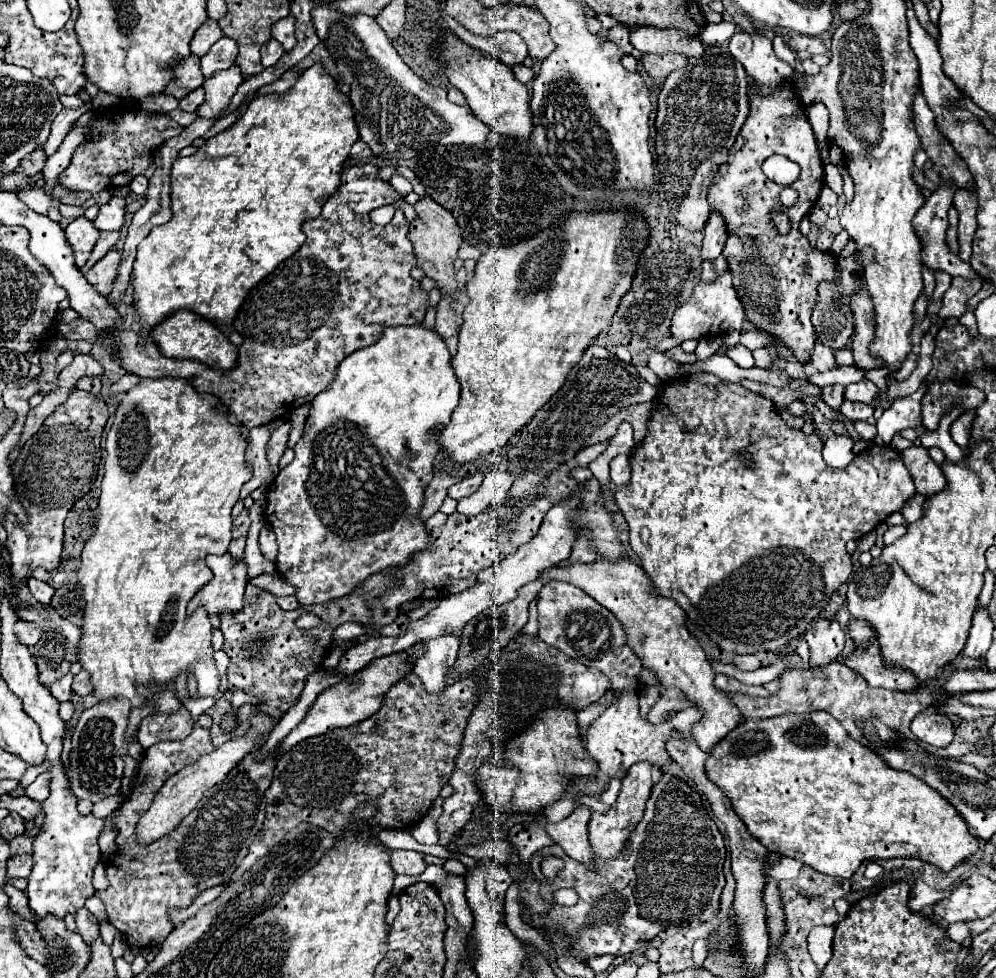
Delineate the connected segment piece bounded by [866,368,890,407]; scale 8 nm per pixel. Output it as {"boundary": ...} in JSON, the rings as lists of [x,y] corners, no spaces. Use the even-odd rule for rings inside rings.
{"boundary":[[[875,368],[869,370],[866,373],[866,378],[873,382],[878,388],[878,393],[874,399],[873,406],[876,407],[880,402],[880,396],[888,389],[888,385],[886,382],[886,377],[890,373],[889,368]]]}

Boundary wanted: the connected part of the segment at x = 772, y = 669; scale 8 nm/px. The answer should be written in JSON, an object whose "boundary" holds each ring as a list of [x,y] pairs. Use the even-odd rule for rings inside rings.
{"boundary":[[[707,657],[708,661],[712,664],[715,674],[725,674],[731,678],[735,678],[739,682],[746,685],[764,685],[777,678],[779,673],[782,673],[787,667],[787,662],[784,658],[778,658],[772,665],[768,667],[761,667],[753,672],[744,672],[730,664],[723,664],[719,661]]]}

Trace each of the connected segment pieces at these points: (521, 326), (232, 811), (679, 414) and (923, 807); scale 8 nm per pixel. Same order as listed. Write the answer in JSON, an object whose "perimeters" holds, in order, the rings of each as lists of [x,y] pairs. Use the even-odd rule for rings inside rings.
{"perimeters":[[[[634,208],[606,210],[606,212],[568,212],[568,216],[564,216],[564,220],[560,220],[560,224],[556,224],[556,228],[550,228],[548,232],[540,232],[540,236],[532,236],[532,240],[522,240],[520,244],[514,244],[514,246],[494,246],[480,256],[480,260],[476,262],[474,278],[466,284],[466,294],[470,300],[462,314],[464,326],[458,334],[458,352],[452,360],[452,368],[460,380],[460,386],[462,386],[460,404],[452,412],[452,422],[444,430],[438,432],[438,436],[440,436],[438,442],[442,444],[442,448],[446,448],[450,460],[454,460],[456,464],[466,464],[476,458],[488,456],[496,448],[506,446],[506,442],[526,422],[530,422],[532,416],[562,388],[568,372],[582,358],[582,354],[594,342],[594,338],[608,332],[608,328],[612,324],[612,316],[614,316],[622,296],[632,286],[632,280],[636,276],[636,264],[638,264],[648,240],[650,240],[650,228],[648,228],[642,212],[638,212]]],[[[182,673],[177,678],[175,687],[183,706],[195,721],[192,734],[184,740],[158,742],[150,746],[144,752],[144,760],[140,762],[136,784],[132,786],[124,804],[112,814],[112,824],[114,830],[118,832],[116,834],[118,850],[110,856],[106,866],[110,888],[98,892],[96,896],[100,896],[102,902],[106,904],[110,924],[118,928],[122,934],[126,934],[124,942],[130,948],[160,946],[166,940],[166,936],[176,928],[170,922],[170,910],[190,906],[192,900],[200,892],[204,892],[204,888],[226,884],[234,874],[234,870],[242,864],[242,858],[246,858],[248,848],[254,836],[262,830],[266,816],[264,792],[272,782],[272,772],[276,766],[276,754],[280,746],[274,746],[268,752],[268,756],[260,762],[256,760],[254,752],[244,756],[244,760],[240,760],[234,772],[230,772],[220,784],[204,792],[204,798],[200,800],[196,810],[192,810],[192,814],[188,814],[172,830],[172,834],[162,836],[160,840],[146,844],[144,848],[136,844],[136,824],[140,820],[140,814],[144,814],[152,804],[152,796],[156,796],[156,788],[160,788],[160,784],[180,768],[194,764],[196,760],[200,760],[200,756],[206,756],[206,752],[214,750],[210,732],[202,726],[197,726],[197,720],[199,715],[213,706],[215,700],[212,697],[190,698],[186,683],[187,676]]],[[[706,372],[674,376],[670,382],[664,382],[664,388],[660,388],[656,398],[652,398],[648,434],[630,454],[630,470],[630,482],[616,488],[614,500],[630,526],[630,546],[638,554],[644,572],[650,576],[654,588],[662,596],[680,604],[680,608],[688,614],[690,624],[700,626],[710,636],[710,640],[718,644],[720,650],[734,654],[756,654],[758,650],[778,652],[788,646],[792,638],[804,634],[810,622],[826,608],[832,592],[852,574],[852,560],[846,552],[846,542],[860,540],[864,534],[872,532],[872,528],[884,522],[892,512],[902,510],[904,502],[916,494],[912,476],[894,448],[874,444],[868,450],[856,454],[850,466],[842,470],[832,468],[822,460],[818,434],[806,436],[802,430],[790,428],[780,418],[772,400],[752,394],[742,384],[726,384],[718,376]]],[[[808,712],[808,714],[800,714],[800,716],[784,714],[784,716],[776,716],[776,718],[768,718],[768,720],[744,720],[732,732],[728,732],[728,736],[724,736],[724,740],[720,740],[712,748],[712,752],[708,754],[708,760],[704,762],[704,772],[730,798],[734,812],[740,816],[740,820],[744,820],[748,832],[760,844],[764,844],[770,852],[778,852],[780,856],[800,860],[802,864],[806,864],[822,874],[834,876],[834,878],[850,878],[860,868],[860,864],[864,860],[876,860],[876,858],[920,858],[920,860],[930,862],[930,864],[938,866],[940,870],[948,872],[954,866],[962,864],[968,856],[972,856],[978,850],[978,840],[968,832],[966,822],[962,820],[962,816],[956,812],[956,808],[950,802],[946,802],[924,780],[920,780],[908,772],[890,768],[874,750],[852,740],[844,732],[842,724],[834,716],[830,716],[828,712]]]]}

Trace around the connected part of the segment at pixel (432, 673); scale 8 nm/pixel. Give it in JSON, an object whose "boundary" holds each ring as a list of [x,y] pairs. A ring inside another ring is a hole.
{"boundary":[[[456,636],[432,638],[426,642],[426,654],[416,660],[414,674],[422,680],[430,694],[438,694],[446,686],[446,676],[456,662],[460,640]]]}

